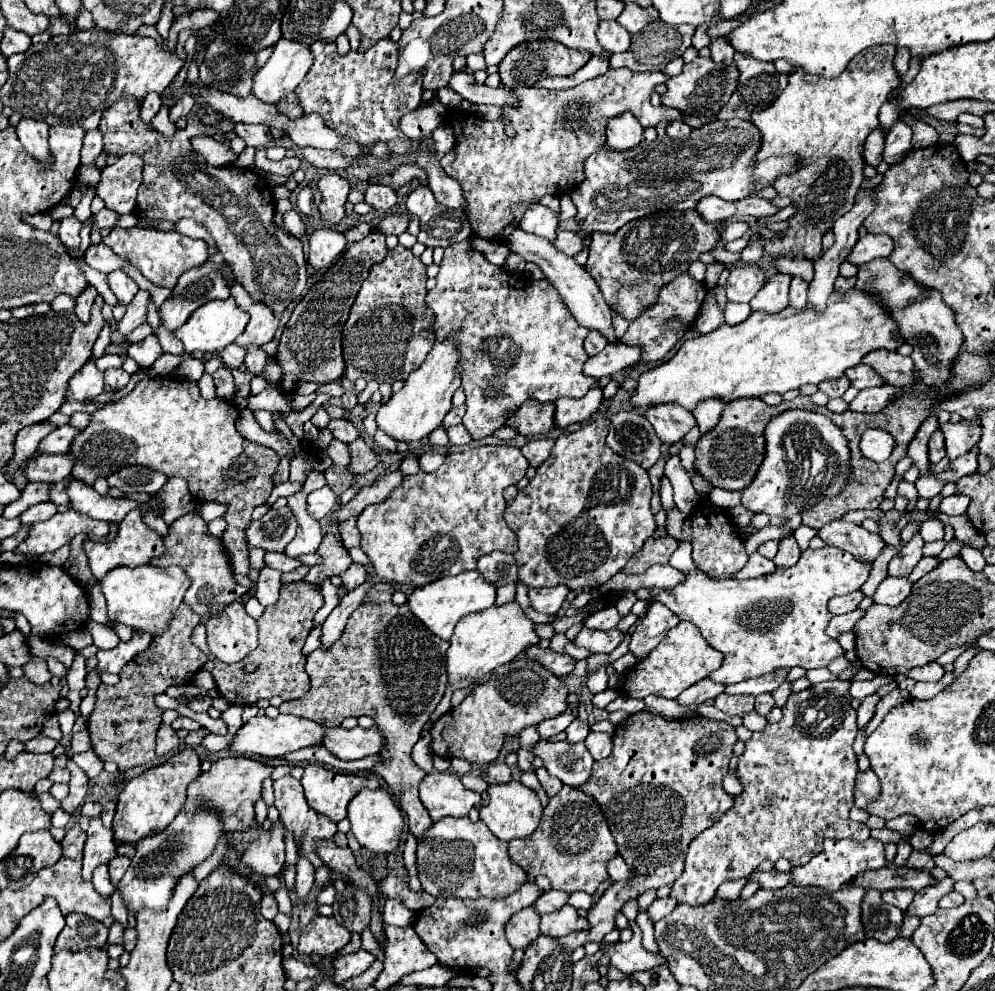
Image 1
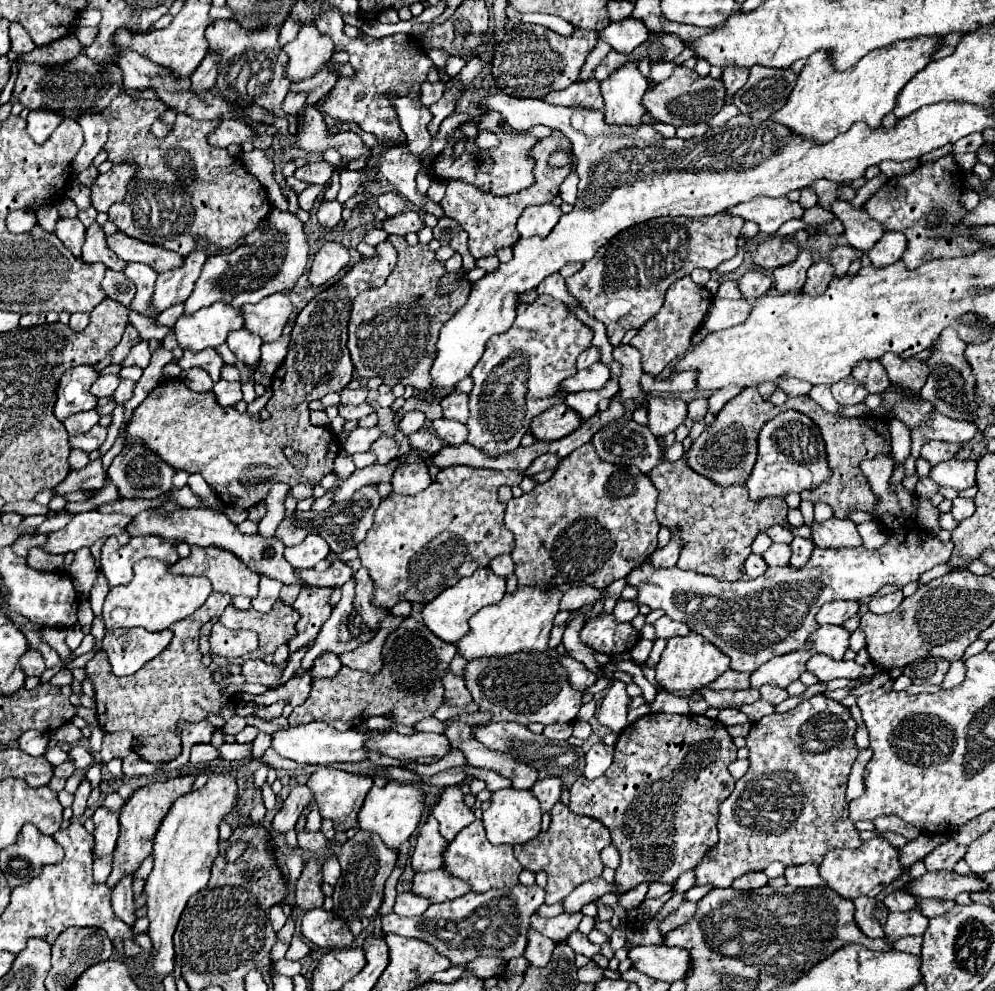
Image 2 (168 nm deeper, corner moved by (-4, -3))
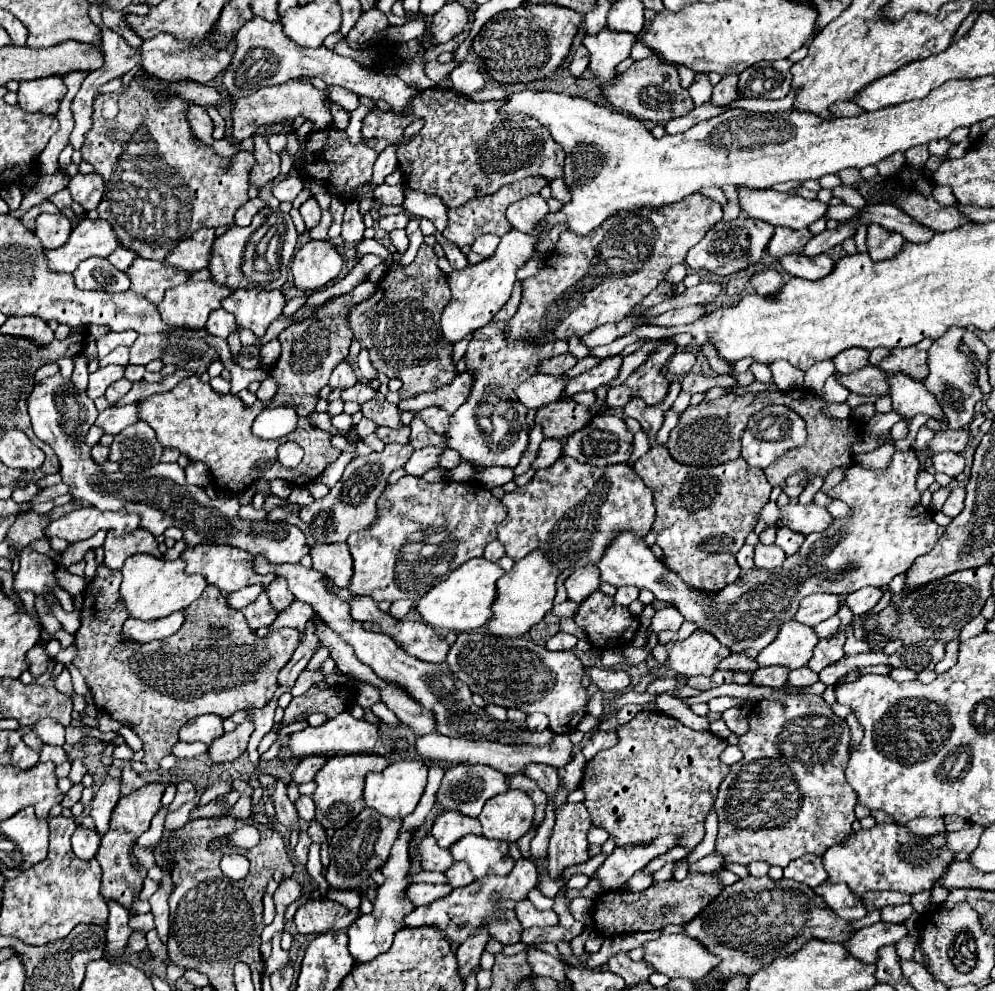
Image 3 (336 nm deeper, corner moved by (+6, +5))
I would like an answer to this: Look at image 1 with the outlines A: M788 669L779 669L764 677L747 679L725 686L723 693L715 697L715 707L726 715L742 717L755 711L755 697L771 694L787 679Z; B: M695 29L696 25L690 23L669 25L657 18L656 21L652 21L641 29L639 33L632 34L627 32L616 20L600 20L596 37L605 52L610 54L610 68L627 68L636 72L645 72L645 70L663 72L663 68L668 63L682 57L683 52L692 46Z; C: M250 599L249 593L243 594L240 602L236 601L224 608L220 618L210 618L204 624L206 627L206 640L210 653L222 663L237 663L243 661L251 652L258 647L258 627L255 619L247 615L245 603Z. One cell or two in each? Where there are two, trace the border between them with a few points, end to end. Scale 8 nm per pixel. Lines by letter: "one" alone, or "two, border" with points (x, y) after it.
A: two, border (723, 692), (727, 694), (749, 694), (753, 698)
B: two, border (632, 34), (626, 50), (610, 54)
C: one

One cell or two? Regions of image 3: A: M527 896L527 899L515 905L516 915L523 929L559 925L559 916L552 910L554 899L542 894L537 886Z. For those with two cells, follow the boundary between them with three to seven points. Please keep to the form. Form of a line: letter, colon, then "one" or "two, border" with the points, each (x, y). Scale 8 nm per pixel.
A: two, border (527, 899), (538, 909), (549, 908), (551, 910)

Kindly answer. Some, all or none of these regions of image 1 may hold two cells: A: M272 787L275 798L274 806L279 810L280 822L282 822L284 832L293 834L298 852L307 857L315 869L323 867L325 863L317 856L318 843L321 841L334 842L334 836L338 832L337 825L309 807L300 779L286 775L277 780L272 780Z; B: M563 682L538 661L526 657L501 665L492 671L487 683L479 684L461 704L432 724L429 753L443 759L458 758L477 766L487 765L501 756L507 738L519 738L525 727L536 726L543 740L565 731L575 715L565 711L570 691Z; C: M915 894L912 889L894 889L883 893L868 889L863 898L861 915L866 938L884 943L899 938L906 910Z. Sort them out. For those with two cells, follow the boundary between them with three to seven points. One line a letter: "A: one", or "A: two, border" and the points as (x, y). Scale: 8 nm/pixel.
A: one
B: two, border (565, 711), (557, 716), (544, 718), (535, 725)
C: two, border (882, 893), (881, 897), (884, 900), (900, 908), (905, 913)

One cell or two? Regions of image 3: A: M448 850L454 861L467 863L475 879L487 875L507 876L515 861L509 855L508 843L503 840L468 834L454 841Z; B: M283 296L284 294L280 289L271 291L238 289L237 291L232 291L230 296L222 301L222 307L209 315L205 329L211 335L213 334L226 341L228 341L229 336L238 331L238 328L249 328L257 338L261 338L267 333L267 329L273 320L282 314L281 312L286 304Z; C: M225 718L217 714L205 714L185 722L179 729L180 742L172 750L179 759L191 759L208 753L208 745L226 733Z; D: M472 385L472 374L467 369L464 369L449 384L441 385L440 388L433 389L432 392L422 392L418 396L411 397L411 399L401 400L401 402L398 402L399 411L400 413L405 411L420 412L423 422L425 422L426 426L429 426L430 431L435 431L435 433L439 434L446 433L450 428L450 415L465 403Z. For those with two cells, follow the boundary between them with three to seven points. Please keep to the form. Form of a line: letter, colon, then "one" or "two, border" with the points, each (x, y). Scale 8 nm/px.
A: one
B: two, border (221, 307), (234, 316), (239, 327)
C: two, border (180, 742), (198, 740), (208, 744)
D: two, border (420, 412), (427, 406), (437, 405), (449, 415)

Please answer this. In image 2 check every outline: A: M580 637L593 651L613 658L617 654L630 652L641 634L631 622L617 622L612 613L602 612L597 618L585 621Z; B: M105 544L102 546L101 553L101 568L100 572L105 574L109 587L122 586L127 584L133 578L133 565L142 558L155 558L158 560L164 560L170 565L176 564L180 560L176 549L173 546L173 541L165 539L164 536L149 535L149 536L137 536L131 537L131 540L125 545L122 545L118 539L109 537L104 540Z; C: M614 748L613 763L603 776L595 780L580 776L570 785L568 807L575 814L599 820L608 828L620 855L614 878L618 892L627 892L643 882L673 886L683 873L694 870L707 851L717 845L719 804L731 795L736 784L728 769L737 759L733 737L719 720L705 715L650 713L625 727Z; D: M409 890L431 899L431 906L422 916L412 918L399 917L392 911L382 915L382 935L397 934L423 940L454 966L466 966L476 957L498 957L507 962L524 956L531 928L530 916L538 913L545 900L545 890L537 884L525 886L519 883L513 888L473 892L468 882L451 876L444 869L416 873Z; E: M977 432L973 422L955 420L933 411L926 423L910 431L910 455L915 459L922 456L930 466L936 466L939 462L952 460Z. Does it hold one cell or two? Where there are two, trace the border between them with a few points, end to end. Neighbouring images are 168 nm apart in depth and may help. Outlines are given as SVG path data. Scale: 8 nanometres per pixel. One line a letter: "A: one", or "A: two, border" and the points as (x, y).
A: one
B: one
C: one
D: two, border (470, 891), (453, 899), (432, 903)
E: two, border (962, 444), (960, 442), (932, 439), (921, 447), (920, 455)

